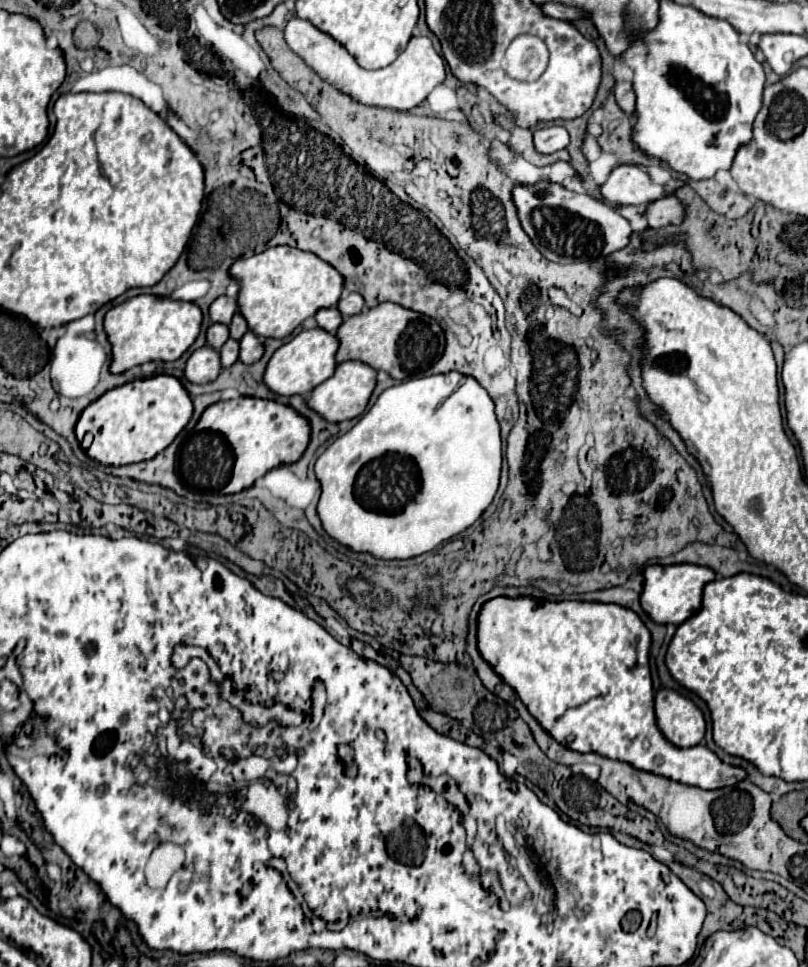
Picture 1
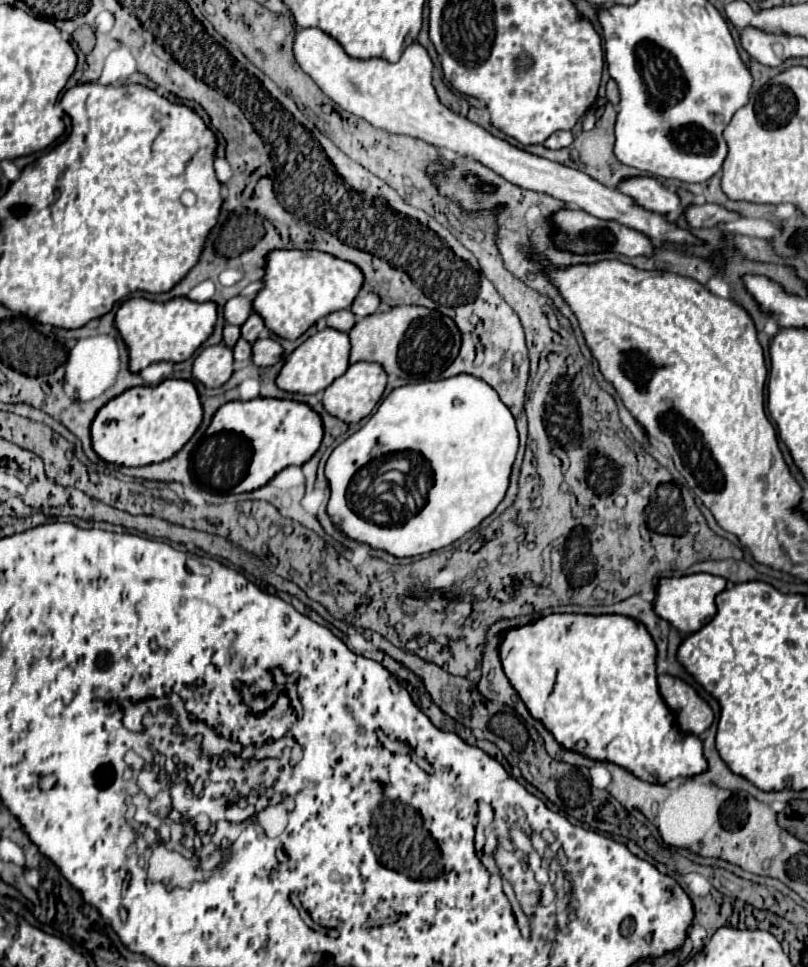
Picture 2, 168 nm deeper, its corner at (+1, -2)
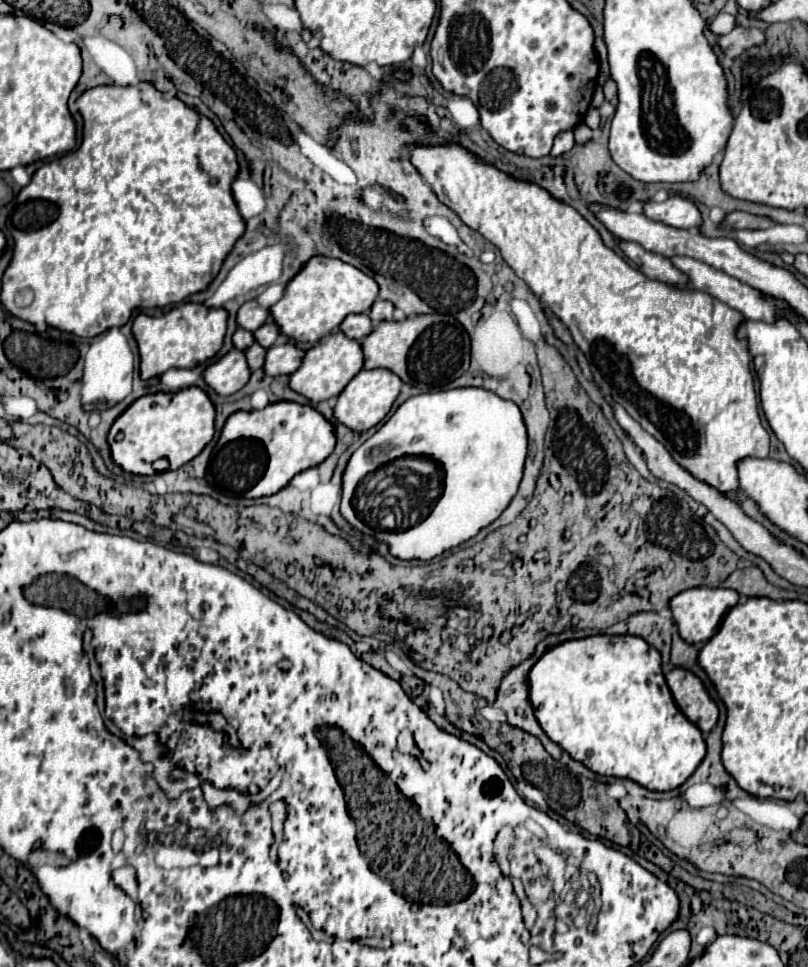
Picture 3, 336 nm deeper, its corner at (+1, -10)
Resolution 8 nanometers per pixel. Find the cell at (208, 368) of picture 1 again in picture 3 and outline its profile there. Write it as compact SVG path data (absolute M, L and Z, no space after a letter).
M230 350L224 358L210 364L204 372L206 384L220 396L230 396L246 386L250 380L250 368L242 350Z

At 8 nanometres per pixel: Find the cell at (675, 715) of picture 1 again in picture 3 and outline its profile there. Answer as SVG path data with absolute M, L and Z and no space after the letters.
M674 668L666 674L666 682L686 718L708 734L718 722L718 706L710 698L702 680L686 668Z

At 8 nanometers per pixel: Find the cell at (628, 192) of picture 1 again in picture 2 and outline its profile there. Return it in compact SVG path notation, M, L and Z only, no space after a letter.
M634 176L634 178L624 178L618 184L618 190L626 196L630 196L640 208L666 214L678 208L680 200L678 194L672 190L664 188L656 178L652 176Z

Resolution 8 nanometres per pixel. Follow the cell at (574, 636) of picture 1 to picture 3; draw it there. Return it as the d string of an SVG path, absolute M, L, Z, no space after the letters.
M590 636L590 638L584 638L584 640L570 640L570 642L564 642L556 648L552 648L550 652L546 652L536 664L534 668L530 670L530 676L528 676L528 684L530 684L530 702L534 706L534 712L536 712L536 718L542 726L542 730L550 736L550 740L554 740L564 752L568 752L574 760L582 762L586 768L590 768L592 772L596 774L602 774L602 776L616 776L616 778L630 778L634 782L638 782L640 786L648 788L648 790L658 790L658 792L664 792L664 790L674 790L678 786L682 786L692 774L694 770L698 768L698 764L702 762L702 758L706 756L706 742L702 738L702 732L696 724L692 724L684 714L682 710L676 706L674 702L674 696L664 680L664 674L662 674L662 664L660 664L660 654L658 650L650 648L646 644L646 640L642 638L630 638L630 636Z

